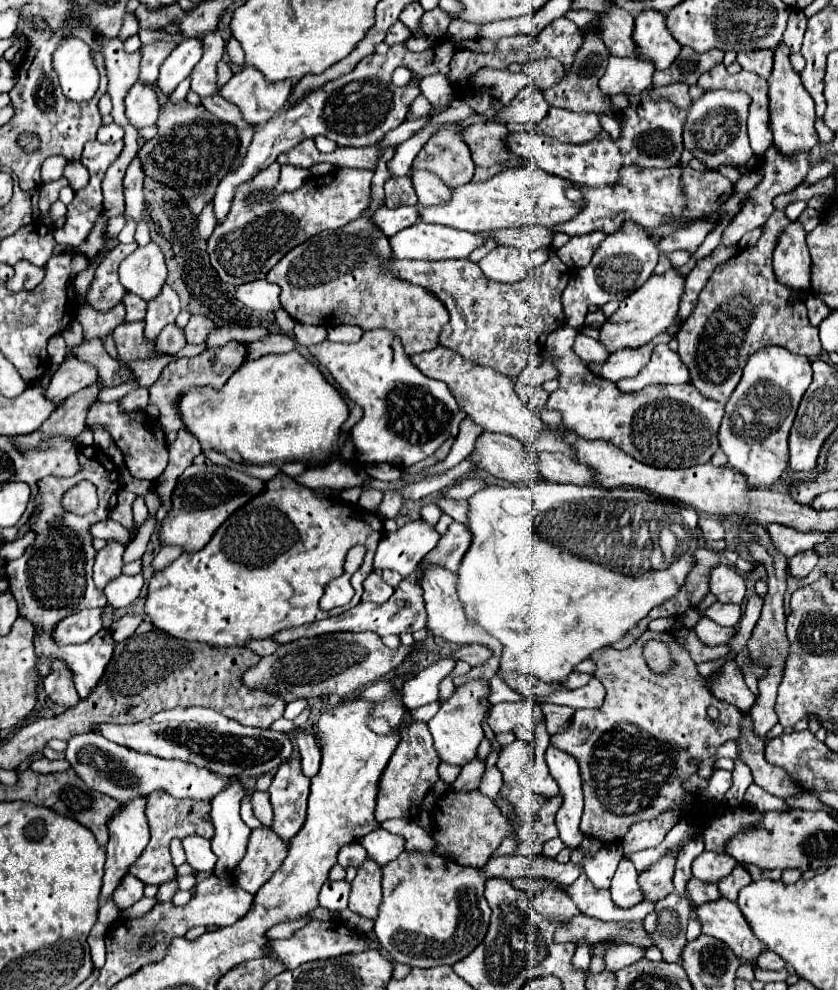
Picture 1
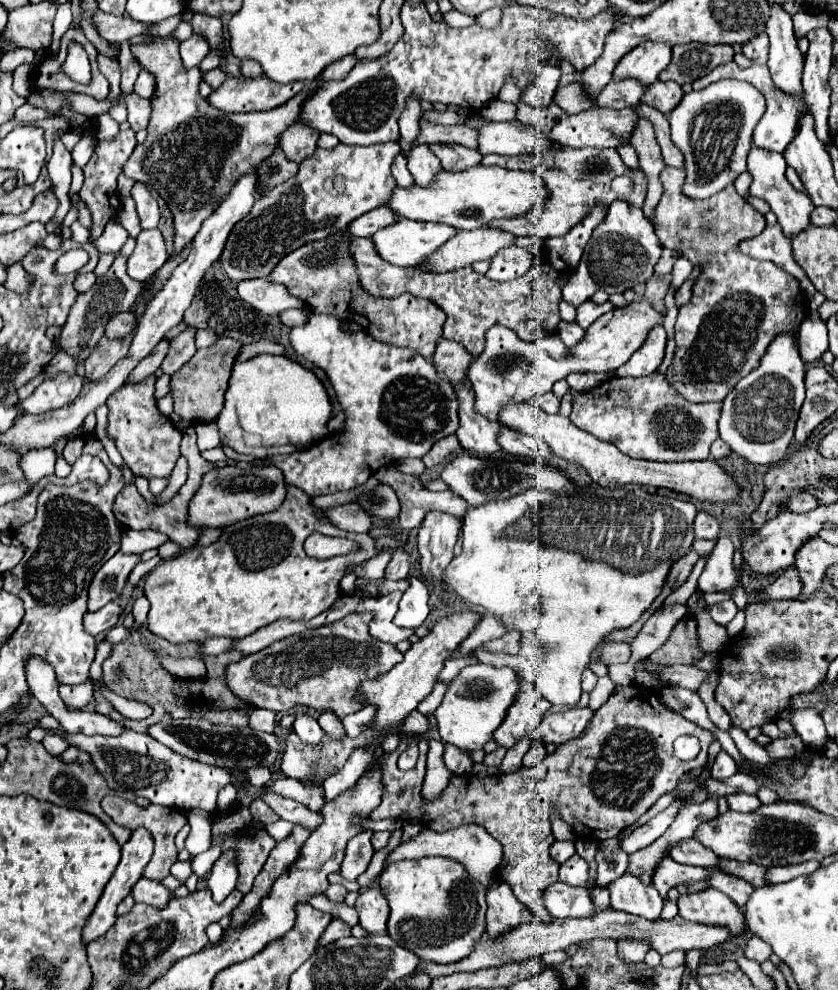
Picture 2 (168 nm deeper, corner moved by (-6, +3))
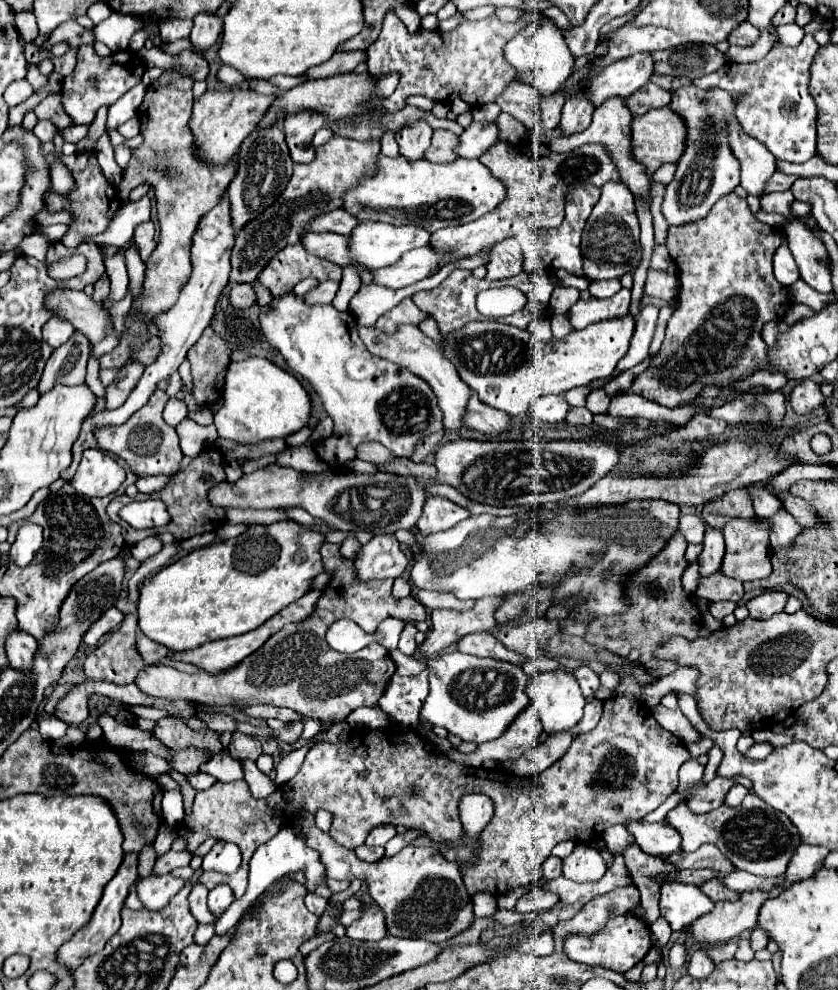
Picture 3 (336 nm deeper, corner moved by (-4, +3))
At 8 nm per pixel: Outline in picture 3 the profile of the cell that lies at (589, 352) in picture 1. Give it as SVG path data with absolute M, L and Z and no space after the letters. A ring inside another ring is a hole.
M553 316L553 320L551 320L553 338L561 340L561 338L565 338L571 330L573 330L573 326L571 326L571 322L569 322L567 316Z

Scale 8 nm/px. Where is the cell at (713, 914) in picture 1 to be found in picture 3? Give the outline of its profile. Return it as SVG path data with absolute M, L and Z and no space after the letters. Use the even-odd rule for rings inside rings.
M671 882L661 886L661 916L669 920L673 932L683 930L703 914L713 910L713 900L699 886Z

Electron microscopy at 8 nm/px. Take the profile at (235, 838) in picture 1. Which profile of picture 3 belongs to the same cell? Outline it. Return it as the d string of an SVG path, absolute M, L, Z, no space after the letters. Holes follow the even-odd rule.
M217 884L213 890L209 890L207 906L209 906L209 910L211 910L213 914L221 916L223 910L225 910L233 900L235 900L235 896L233 896L233 892L229 890L229 886L225 886L225 884Z

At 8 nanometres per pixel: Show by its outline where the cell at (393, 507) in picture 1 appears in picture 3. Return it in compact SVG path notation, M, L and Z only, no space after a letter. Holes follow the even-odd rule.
M631 314L599 320L583 330L573 330L565 340L537 342L527 330L501 324L497 320L471 322L457 334L443 336L445 356L457 366L465 384L491 408L517 416L529 408L529 402L545 394L561 394L569 388L587 386L591 380L613 374L617 362L625 356L635 330Z

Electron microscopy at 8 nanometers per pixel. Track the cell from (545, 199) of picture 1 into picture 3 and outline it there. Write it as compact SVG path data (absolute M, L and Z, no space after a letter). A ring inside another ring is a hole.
M379 154L379 172L373 178L365 178L357 190L349 190L343 208L355 214L359 222L377 220L395 226L415 224L437 232L481 218L497 208L505 196L505 182L495 178L479 160L459 158L451 164L431 164L427 160L405 162L405 158L385 158Z

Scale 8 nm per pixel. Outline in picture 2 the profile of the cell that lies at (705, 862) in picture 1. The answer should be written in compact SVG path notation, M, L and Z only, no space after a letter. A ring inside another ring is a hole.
M695 838L677 842L675 846L671 846L669 856L679 864L691 864L691 866L701 866L701 868L719 864L719 856L715 856L711 850L707 850L703 844L699 844Z

